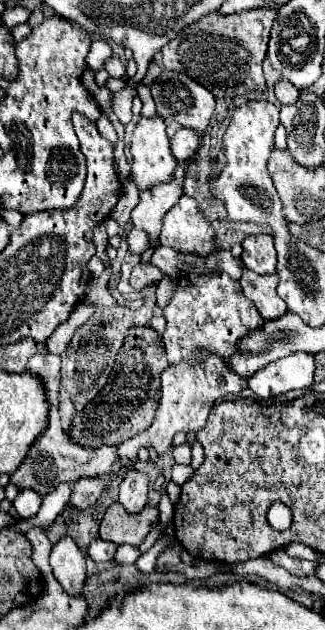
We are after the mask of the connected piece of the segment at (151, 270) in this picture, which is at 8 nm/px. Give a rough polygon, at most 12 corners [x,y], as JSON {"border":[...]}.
{"border":[[140,263],[130,275],[136,291],[156,285],[164,273],[150,263]]}

